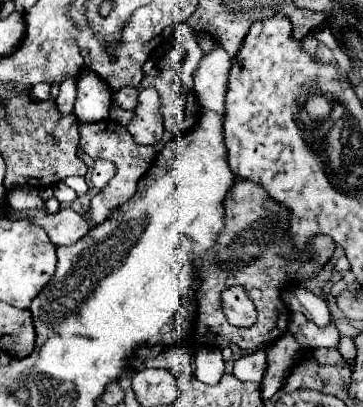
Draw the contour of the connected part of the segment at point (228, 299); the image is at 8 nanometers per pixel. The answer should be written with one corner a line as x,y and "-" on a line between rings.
240,285
222,291
222,309
224,309
226,319
234,327
246,329
246,327
252,327
258,319
256,305
248,299
246,291

